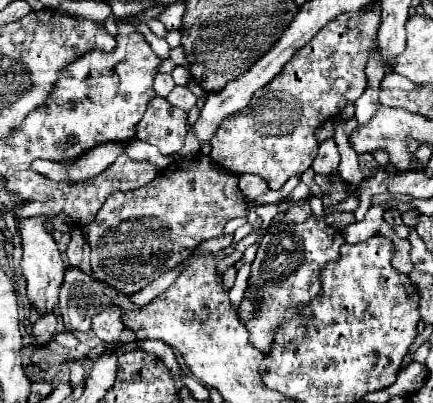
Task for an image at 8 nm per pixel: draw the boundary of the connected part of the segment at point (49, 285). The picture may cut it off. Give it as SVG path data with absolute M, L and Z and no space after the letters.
M41 215L41 217L29 217L29 219L19 219L19 235L21 235L21 245L23 245L23 275L27 279L27 297L35 309L41 313L53 311L57 301L59 301L59 287L63 285L63 275L67 271L59 247L53 239L53 225L51 217Z

